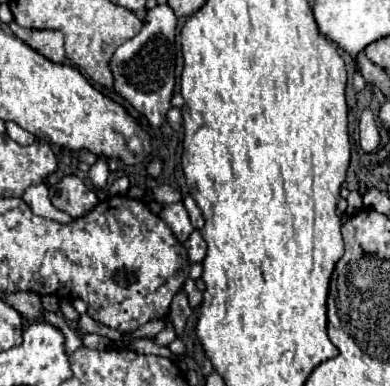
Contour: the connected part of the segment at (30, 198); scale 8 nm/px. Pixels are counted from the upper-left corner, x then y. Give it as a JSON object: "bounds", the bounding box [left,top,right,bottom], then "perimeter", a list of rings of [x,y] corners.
{"bounds":[22,185,72,223],"perimeter":[[[32,185],[30,189],[26,189],[22,199],[32,209],[34,215],[40,215],[40,217],[46,217],[46,219],[54,219],[58,223],[70,223],[72,221],[72,217],[68,213],[58,211],[50,203],[50,199],[48,199],[48,187],[46,185]]]}

